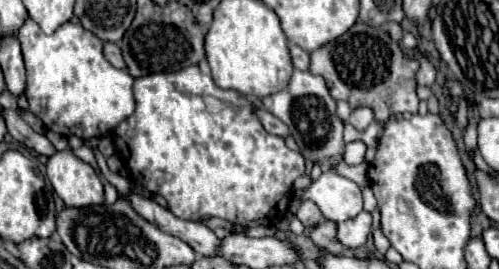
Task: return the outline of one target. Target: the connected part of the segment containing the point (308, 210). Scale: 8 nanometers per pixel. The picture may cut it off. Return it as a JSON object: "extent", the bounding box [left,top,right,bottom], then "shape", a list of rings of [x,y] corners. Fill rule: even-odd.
{"extent":[297,200,323,228],"shape":[[[303,200],[301,206],[297,208],[297,218],[303,222],[305,228],[313,228],[323,218],[323,214],[321,214],[321,210],[317,210],[315,202]]]}

